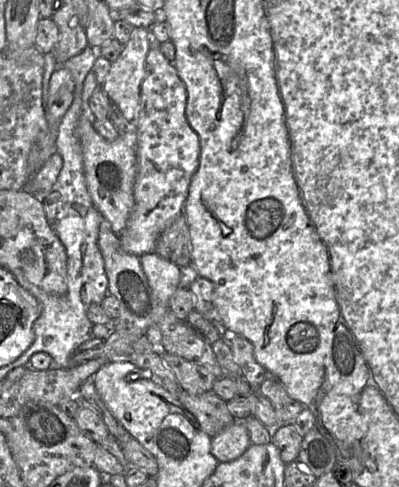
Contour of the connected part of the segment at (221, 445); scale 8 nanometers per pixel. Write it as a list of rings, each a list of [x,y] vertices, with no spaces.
[[[235,420],[222,432],[211,438],[211,453],[218,462],[239,458],[251,444],[249,433],[242,420]]]

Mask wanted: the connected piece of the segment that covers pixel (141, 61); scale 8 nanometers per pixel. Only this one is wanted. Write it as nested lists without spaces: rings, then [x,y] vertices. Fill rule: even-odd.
[[[136,27],[120,56],[111,63],[102,90],[134,126],[140,104],[141,85],[146,75],[146,57],[153,42],[150,29]]]

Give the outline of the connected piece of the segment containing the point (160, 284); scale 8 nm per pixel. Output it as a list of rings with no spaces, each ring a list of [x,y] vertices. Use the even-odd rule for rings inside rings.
[[[155,252],[139,257],[153,292],[161,302],[169,304],[171,296],[180,287],[180,268]]]

